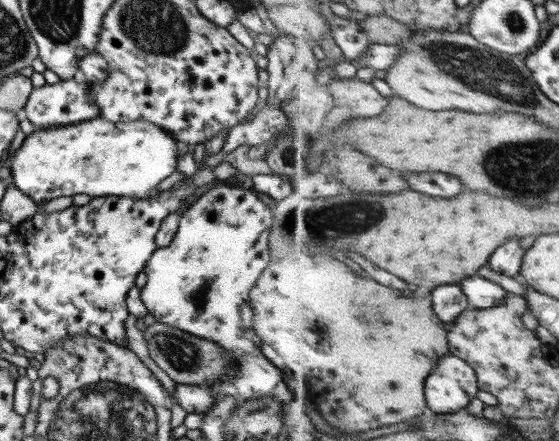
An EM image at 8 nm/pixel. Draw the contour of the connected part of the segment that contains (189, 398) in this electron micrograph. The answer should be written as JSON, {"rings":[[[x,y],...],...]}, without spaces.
{"rings":[[[174,383],[171,401],[177,402],[187,413],[205,414],[215,404],[215,398],[207,386]]]}

